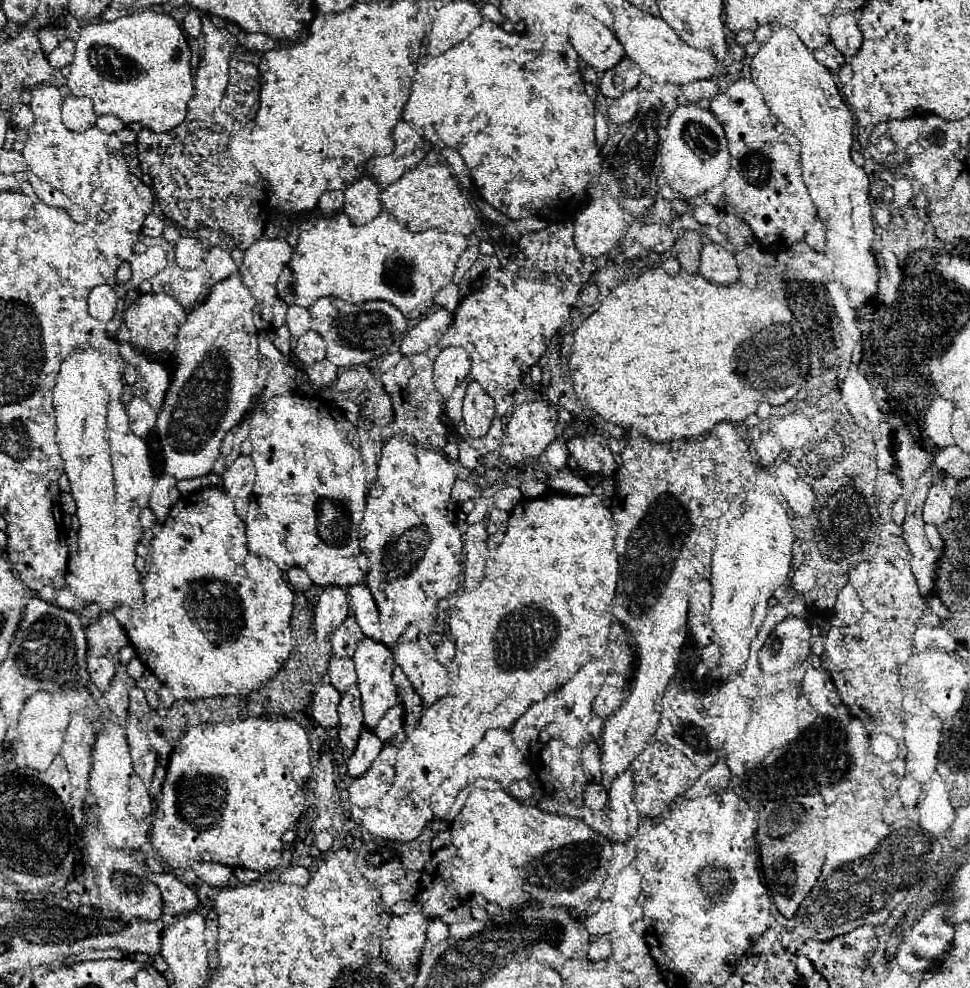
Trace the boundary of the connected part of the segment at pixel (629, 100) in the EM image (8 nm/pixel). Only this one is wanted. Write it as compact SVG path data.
M638 88L626 90L620 96L610 100L610 106L608 106L610 120L618 122L618 124L624 124L624 122L628 122L636 116L638 106L640 106L640 90Z

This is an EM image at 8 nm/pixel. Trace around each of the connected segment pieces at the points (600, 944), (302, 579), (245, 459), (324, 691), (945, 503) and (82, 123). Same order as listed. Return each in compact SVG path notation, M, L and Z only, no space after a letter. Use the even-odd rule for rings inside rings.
M596 938L588 946L588 956L590 960L604 960L610 954L610 942L606 938Z
M292 566L292 568L288 570L288 580L290 580L290 584L292 584L294 588L310 586L310 578L308 578L308 574L306 574L300 566Z
M238 456L228 470L222 476L222 488L228 496L234 498L236 514L238 518L246 518L248 500L252 496L252 484L254 484L254 464L250 456Z
M332 684L320 686L316 690L314 704L312 704L314 720L324 728L336 726L338 724L338 714L336 714L338 704L340 704L340 692Z
M934 480L924 502L924 522L932 526L940 526L946 520L948 510L950 510L950 496L940 486L940 482Z
M66 96L62 100L62 122L68 130L86 130L94 126L96 116L88 96Z

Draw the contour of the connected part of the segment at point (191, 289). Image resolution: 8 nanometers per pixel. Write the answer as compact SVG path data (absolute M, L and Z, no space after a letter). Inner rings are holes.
M164 238L160 240L160 244L164 248L168 248L168 264L156 276L144 280L140 284L140 290L142 292L154 292L154 290L160 290L160 288L178 288L178 290L172 290L172 292L176 294L176 300L184 308L188 308L188 306L192 306L192 302L196 302L200 298L204 284L208 282L208 276L200 268L194 268L194 270L180 268L178 262L174 260L174 246L168 244Z

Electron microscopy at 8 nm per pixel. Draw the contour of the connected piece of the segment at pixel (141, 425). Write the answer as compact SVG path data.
M136 396L128 406L128 422L130 422L130 430L136 434L136 436L144 436L148 434L154 426L156 426L156 410L142 398L142 396Z

